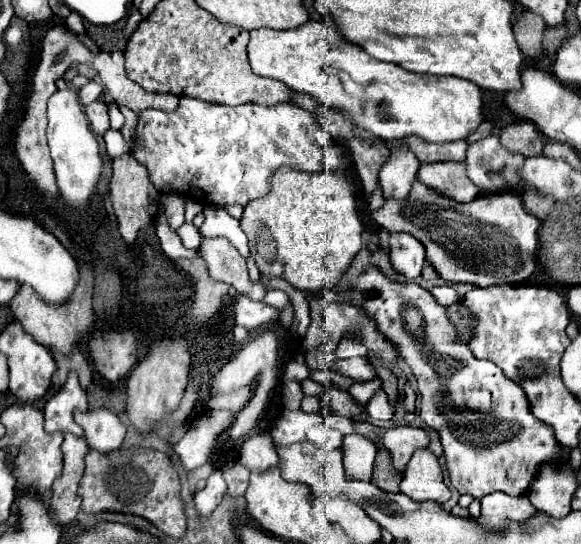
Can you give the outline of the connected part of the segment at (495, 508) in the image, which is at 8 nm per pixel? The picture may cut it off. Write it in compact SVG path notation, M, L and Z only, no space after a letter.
M493 492L481 498L481 516L483 524L489 528L501 526L503 520L527 520L535 514L535 508L527 500L527 496L507 496L503 492Z

